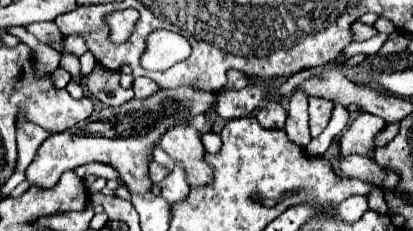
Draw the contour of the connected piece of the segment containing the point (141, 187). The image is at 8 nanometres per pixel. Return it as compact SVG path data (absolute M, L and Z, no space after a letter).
M176 88L160 90L158 94L150 96L150 100L130 100L118 108L104 106L100 110L94 110L90 118L74 124L60 134L52 134L42 142L34 156L34 162L26 168L26 180L30 186L50 190L66 170L74 170L80 164L88 162L106 162L120 172L130 192L150 192L152 180L148 178L148 164L152 160L154 142L158 142L170 124L184 124L190 122L192 116L208 112L214 98L216 94L198 92L198 88Z

